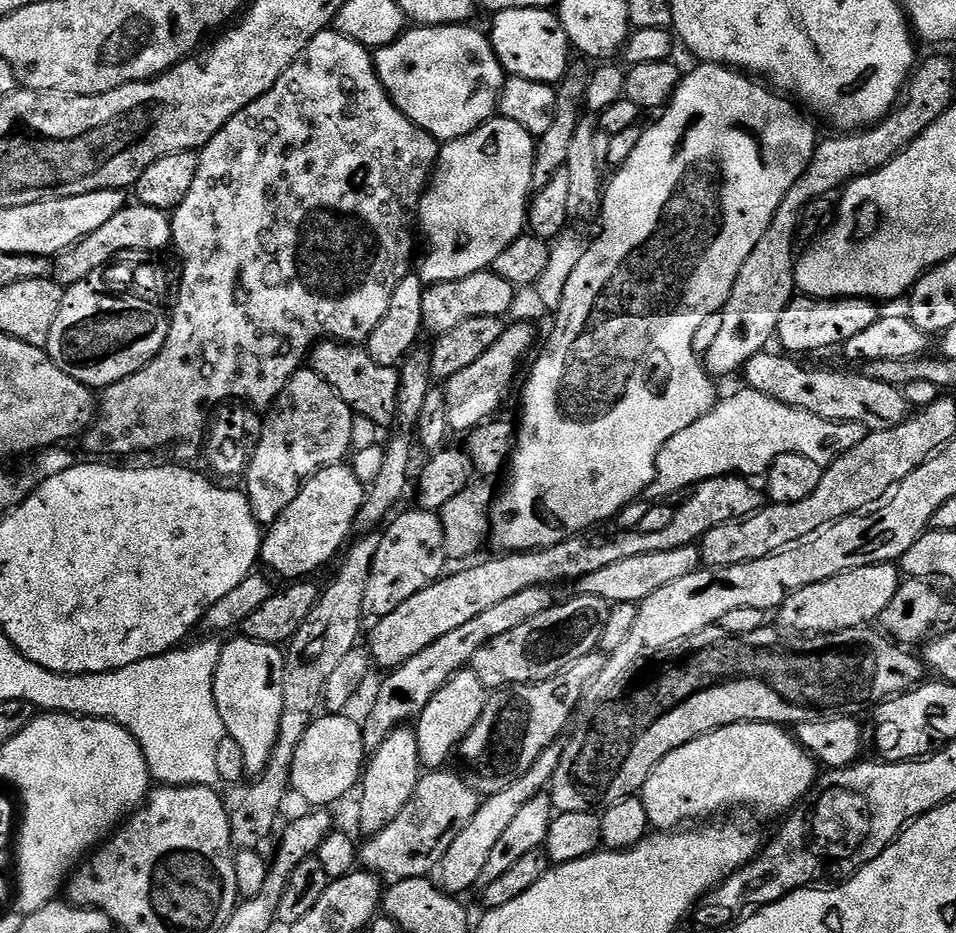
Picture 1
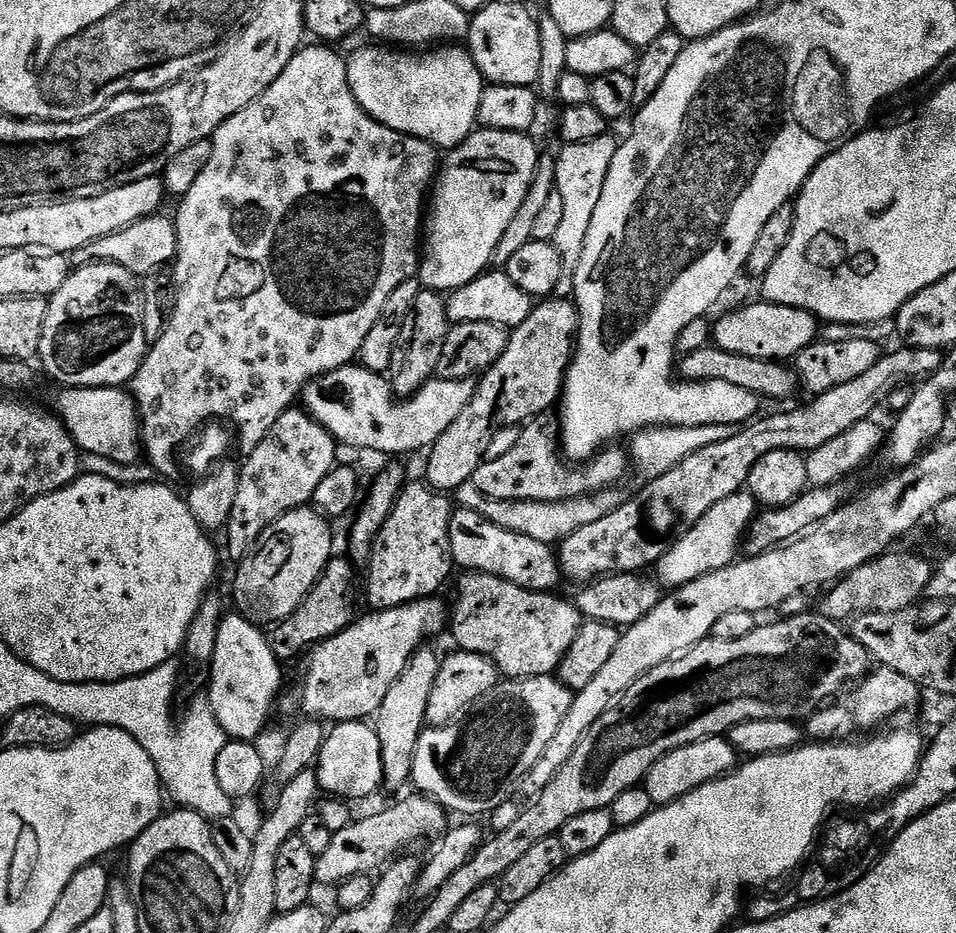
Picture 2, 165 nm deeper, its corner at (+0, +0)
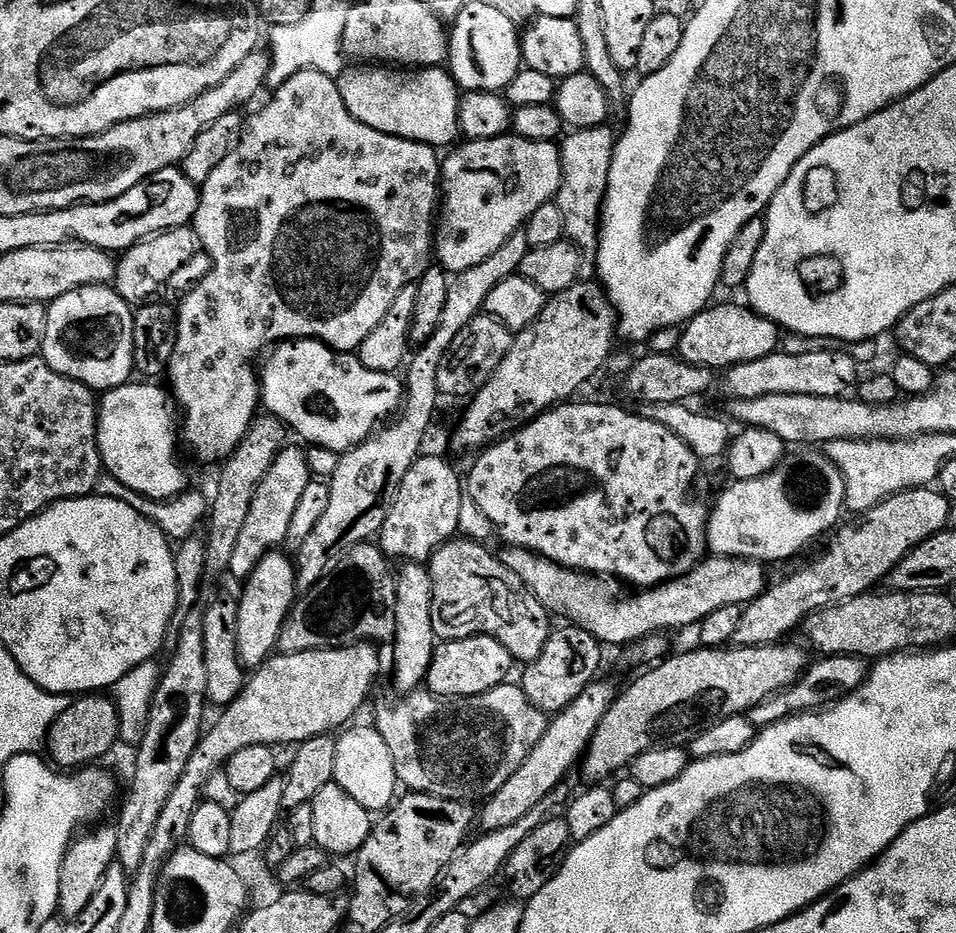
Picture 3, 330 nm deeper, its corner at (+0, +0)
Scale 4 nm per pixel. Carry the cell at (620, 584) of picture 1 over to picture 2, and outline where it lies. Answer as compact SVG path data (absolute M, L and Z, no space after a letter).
M746 490L735 492L730 498L722 498L722 502L710 506L702 518L682 538L674 542L666 554L654 566L654 579L661 589L681 588L706 574L714 574L726 566L736 563L742 541L747 537L748 529L758 515L756 499Z

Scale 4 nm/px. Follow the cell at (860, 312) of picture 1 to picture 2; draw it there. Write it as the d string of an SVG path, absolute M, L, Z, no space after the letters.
M748 304L737 312L728 312L714 324L714 344L730 354L742 354L746 358L762 358L777 362L788 362L806 346L816 343L818 321L806 310L781 304Z

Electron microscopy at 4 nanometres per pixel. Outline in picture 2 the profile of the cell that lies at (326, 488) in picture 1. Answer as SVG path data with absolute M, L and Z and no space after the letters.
M305 506L290 510L278 522L274 522L258 538L258 542L246 554L246 558L235 565L236 581L232 584L232 596L236 599L235 611L257 626L275 626L286 619L308 597L308 592L325 573L328 561L333 559L332 528L315 507Z

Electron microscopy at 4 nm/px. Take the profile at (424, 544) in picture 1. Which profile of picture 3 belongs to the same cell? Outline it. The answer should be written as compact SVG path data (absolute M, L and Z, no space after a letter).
M421 455L406 470L400 489L386 514L386 522L378 533L378 543L389 561L424 564L432 555L457 535L460 515L466 505L466 488L462 476L440 456Z

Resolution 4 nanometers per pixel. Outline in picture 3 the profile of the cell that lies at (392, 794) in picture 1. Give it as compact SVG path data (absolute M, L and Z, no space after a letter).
M411 562L403 565L396 577L396 601L394 602L394 622L396 633L390 642L392 648L392 680L397 693L415 692L427 681L430 662L436 653L437 639L434 634L432 603L434 586L424 564Z

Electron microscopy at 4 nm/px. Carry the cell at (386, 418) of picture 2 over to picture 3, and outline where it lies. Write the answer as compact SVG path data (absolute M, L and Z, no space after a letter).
M320 340L281 342L271 349L270 355L272 357L265 362L264 368L262 364L259 373L263 411L283 420L295 435L297 432L302 439L309 440L309 445L346 453L367 440L389 418L395 417L403 405L406 389L399 375L370 370L362 366L359 355L338 352Z

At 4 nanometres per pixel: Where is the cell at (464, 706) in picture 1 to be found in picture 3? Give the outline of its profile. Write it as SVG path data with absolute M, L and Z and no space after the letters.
M471 636L465 640L446 640L437 643L436 653L430 662L426 681L427 691L435 696L477 696L497 688L509 679L514 661L512 655L489 636Z

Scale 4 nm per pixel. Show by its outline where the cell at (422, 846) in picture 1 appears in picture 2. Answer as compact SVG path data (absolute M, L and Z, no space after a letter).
M411 795L373 816L353 819L346 830L334 832L330 846L326 846L326 851L316 858L317 885L339 886L343 880L375 873L389 862L395 861L405 850L411 849L408 848L411 844L443 836L450 824L449 813L431 796Z

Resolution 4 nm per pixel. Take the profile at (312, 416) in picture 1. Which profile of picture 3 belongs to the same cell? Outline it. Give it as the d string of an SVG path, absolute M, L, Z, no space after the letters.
M286 446L280 451L274 466L266 470L266 478L262 478L262 486L258 486L254 502L250 502L250 515L246 517L246 526L242 526L242 534L234 546L234 554L228 567L228 572L236 575L237 581L247 580L248 575L256 569L258 562L262 562L262 558L266 558L268 552L277 551L287 541L294 510L298 507L306 486L314 478L308 464L307 451L292 447Z

